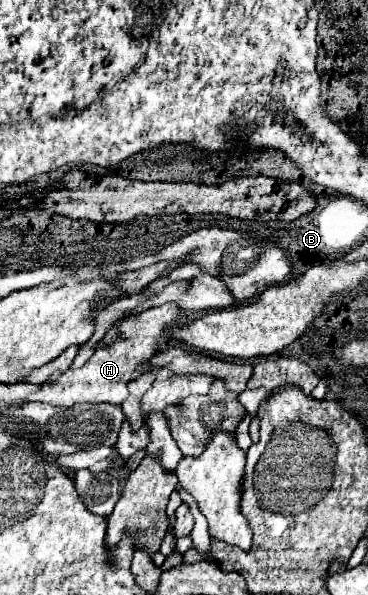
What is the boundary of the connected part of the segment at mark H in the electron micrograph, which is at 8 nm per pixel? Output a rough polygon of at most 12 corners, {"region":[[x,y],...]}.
{"region":[[162,304],[116,320],[118,338],[28,402],[122,404],[178,316]]}

